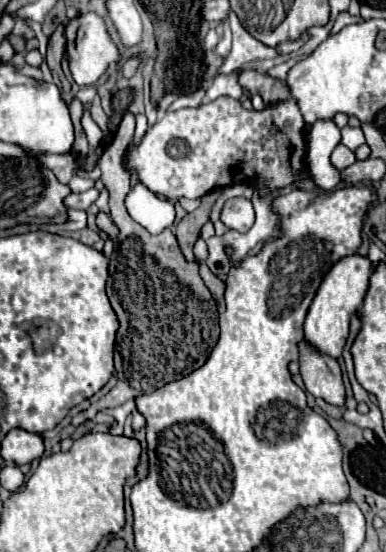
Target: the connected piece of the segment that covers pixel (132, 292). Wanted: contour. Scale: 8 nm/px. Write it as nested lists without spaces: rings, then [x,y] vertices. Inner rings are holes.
[[[127,111],[115,131],[113,141],[99,157],[101,181],[109,191],[111,219],[119,227],[119,243],[117,251],[113,253],[115,259],[109,259],[111,287],[107,295],[119,319],[117,349],[125,365],[121,365],[117,373],[117,385],[103,398],[91,403],[88,409],[72,418],[71,424],[74,427],[93,419],[102,409],[117,407],[143,393],[153,393],[165,383],[193,373],[205,363],[219,335],[217,307],[199,275],[199,265],[189,263],[183,257],[181,249],[177,247],[175,235],[169,229],[161,235],[151,235],[147,229],[137,225],[125,209],[123,201],[129,193],[131,175],[129,171],[125,171],[121,159],[125,159],[125,147],[129,147],[129,143],[133,141],[133,131],[135,115]],[[159,267],[169,271],[159,271]],[[149,279],[153,283],[151,299]]]

